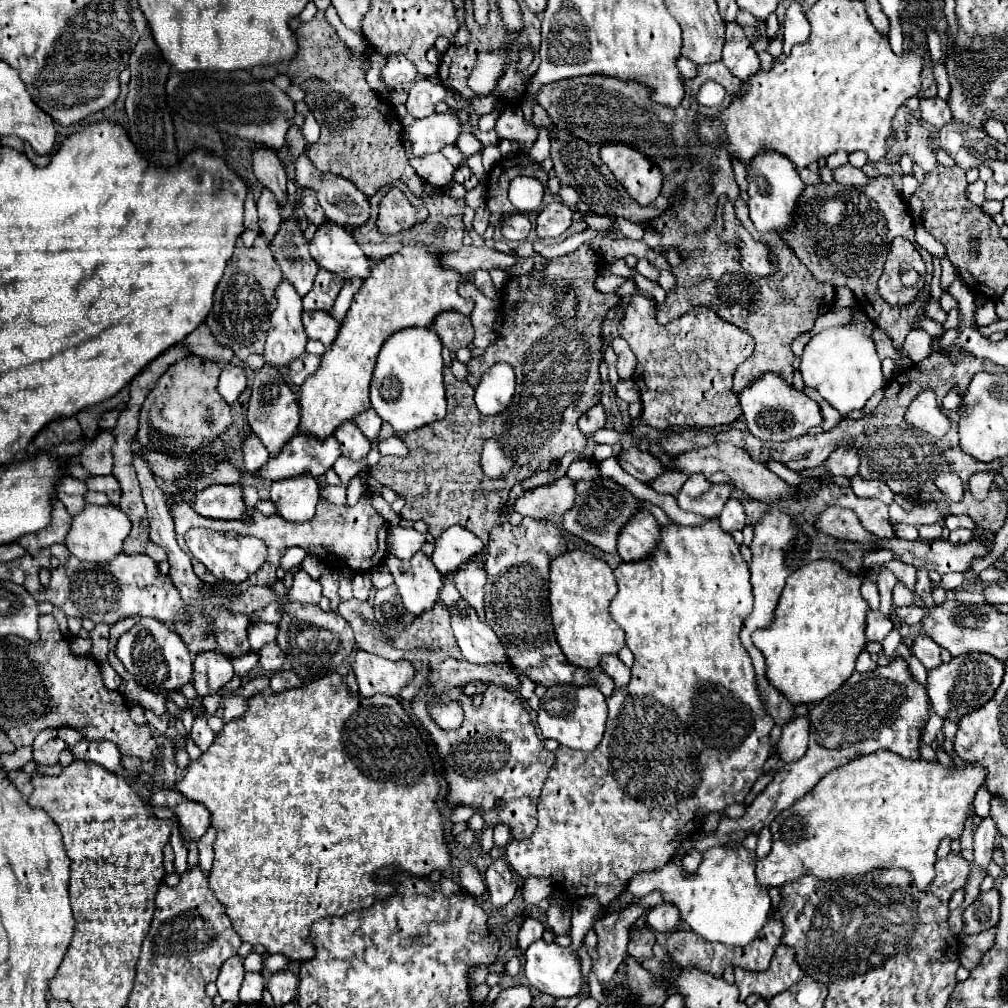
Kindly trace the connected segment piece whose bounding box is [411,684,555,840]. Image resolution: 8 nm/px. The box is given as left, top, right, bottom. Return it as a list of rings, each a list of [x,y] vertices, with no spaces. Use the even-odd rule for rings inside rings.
[[[427,684],[415,694],[411,708],[437,746],[443,778],[449,786],[445,802],[451,806],[471,806],[479,810],[485,820],[485,828],[505,824],[511,828],[511,836],[515,840],[529,838],[537,826],[537,798],[551,766],[555,764],[555,754],[545,750],[529,712],[517,698],[517,692],[489,684],[483,692],[483,704],[475,708],[473,698],[463,694],[461,688],[435,694],[433,686]],[[449,700],[459,700],[465,710],[465,720],[457,730],[439,728],[427,712],[429,704],[443,704]]]

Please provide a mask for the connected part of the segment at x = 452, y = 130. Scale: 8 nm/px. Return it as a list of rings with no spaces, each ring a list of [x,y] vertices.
[[[455,110],[415,120],[415,124],[409,128],[409,140],[413,144],[415,156],[427,156],[439,152],[447,144],[455,144],[459,134],[461,120]]]

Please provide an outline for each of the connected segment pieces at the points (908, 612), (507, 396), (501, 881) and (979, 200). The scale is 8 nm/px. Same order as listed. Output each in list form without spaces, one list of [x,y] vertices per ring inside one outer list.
[[[903,606],[895,610],[895,624],[919,624],[923,618],[923,610],[927,608],[915,608],[915,606]]]
[[[497,362],[481,374],[475,388],[475,404],[481,414],[499,414],[511,402],[515,394],[515,374],[505,362]]]
[[[495,860],[487,874],[485,874],[485,882],[487,882],[487,892],[491,898],[491,904],[495,908],[503,908],[517,892],[517,882],[511,876],[511,870],[507,864],[499,864],[499,860]]]
[[[977,180],[977,182],[973,182],[973,184],[967,186],[967,198],[971,202],[975,202],[975,206],[983,206],[983,202],[985,202],[983,192],[985,192],[985,184],[981,180]]]

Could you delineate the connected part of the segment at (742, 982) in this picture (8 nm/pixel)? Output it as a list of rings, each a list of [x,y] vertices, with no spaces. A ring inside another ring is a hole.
[[[781,944],[771,960],[769,970],[765,972],[749,972],[743,968],[735,968],[735,984],[741,992],[741,1002],[757,992],[761,998],[769,1000],[771,996],[789,990],[793,984],[797,984],[803,978],[801,966],[795,962],[795,950],[791,946]]]

